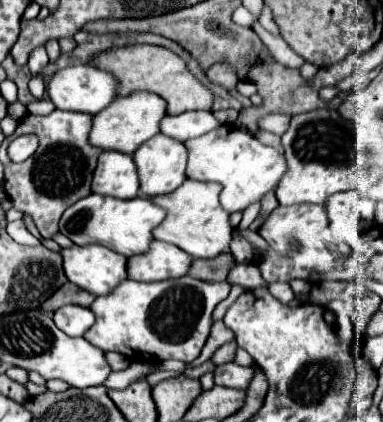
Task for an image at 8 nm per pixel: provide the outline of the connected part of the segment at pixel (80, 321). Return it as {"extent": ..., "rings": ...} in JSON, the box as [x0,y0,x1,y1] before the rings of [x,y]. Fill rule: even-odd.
{"extent":[53,306,95,336],"rings":[[[63,306],[55,310],[53,320],[67,336],[83,336],[95,324],[95,314],[83,306]]]}

